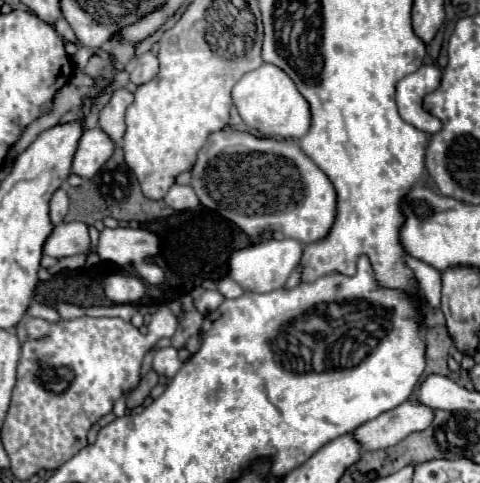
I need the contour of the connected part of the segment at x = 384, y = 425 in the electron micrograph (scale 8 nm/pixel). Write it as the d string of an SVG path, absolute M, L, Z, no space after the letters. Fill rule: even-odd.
M409 398L393 410L365 422L355 430L357 440L365 450L389 448L407 438L413 432L429 428L433 422L433 408L421 404L417 398Z

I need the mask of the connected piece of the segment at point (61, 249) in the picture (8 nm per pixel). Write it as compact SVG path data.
M69 222L55 226L43 246L43 254L53 258L75 256L87 250L89 250L89 232L83 222Z

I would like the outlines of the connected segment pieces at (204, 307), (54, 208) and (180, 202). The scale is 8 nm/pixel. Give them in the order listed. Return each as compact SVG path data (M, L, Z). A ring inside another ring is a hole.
M213 292L213 294L203 294L199 300L195 300L195 308L197 308L201 314L207 314L207 312L215 310L221 302L223 302L223 296L221 296L219 292Z
M57 190L51 198L51 204L49 204L49 216L51 216L51 222L53 224L59 224L63 222L65 214L67 214L67 206L69 206L69 200L67 200L67 194L65 190Z
M173 184L163 200L173 210L195 210L195 208L199 208L199 198L191 186Z

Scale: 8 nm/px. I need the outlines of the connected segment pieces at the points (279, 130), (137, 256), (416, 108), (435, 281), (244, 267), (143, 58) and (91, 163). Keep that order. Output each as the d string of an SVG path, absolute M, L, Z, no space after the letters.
M263 64L257 70L245 74L235 86L233 86L233 104L237 106L239 116L243 122L261 136L267 138L293 138L299 140L307 134L311 126L311 110L309 102L301 96L295 82L273 64Z
M105 227L99 232L97 254L101 260L122 267L129 262L139 264L147 256L155 256L157 248L159 248L159 240L149 230Z
M423 64L417 72L397 82L397 108L401 118L429 136L441 130L441 120L421 106L423 96L433 92L439 84L441 84L441 70L435 64Z
M405 254L405 266L409 266L409 270L413 270L429 306L433 310L439 310L439 304L441 304L441 272L435 270L433 266L413 258L413 256L407 256L407 254Z
M283 238L283 240L267 240L243 250L237 250L231 254L229 260L229 276L241 284L243 290L253 290L253 292L271 292L277 288L283 288L291 270L301 262L303 254L303 244L293 240L293 238Z
M145 52L141 56L137 56L137 64L131 70L131 82L133 84L145 84L151 78L155 78L155 74L159 72L159 62L151 52Z
M99 126L85 130L73 156L73 174L93 178L93 174L111 158L113 146L113 140Z

